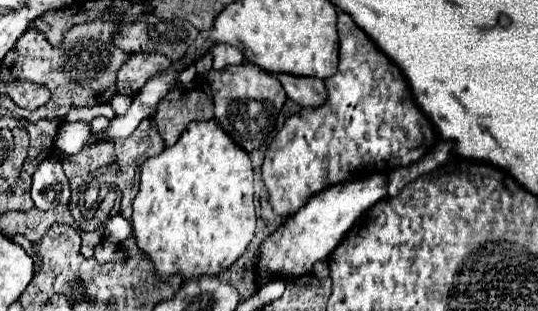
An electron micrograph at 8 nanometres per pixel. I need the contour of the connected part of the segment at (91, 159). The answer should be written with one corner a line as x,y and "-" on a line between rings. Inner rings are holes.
97,143
85,147
81,153
63,159
63,171
69,179
71,189
79,189
91,173
95,173
101,167
109,167
115,163
115,149
111,143

